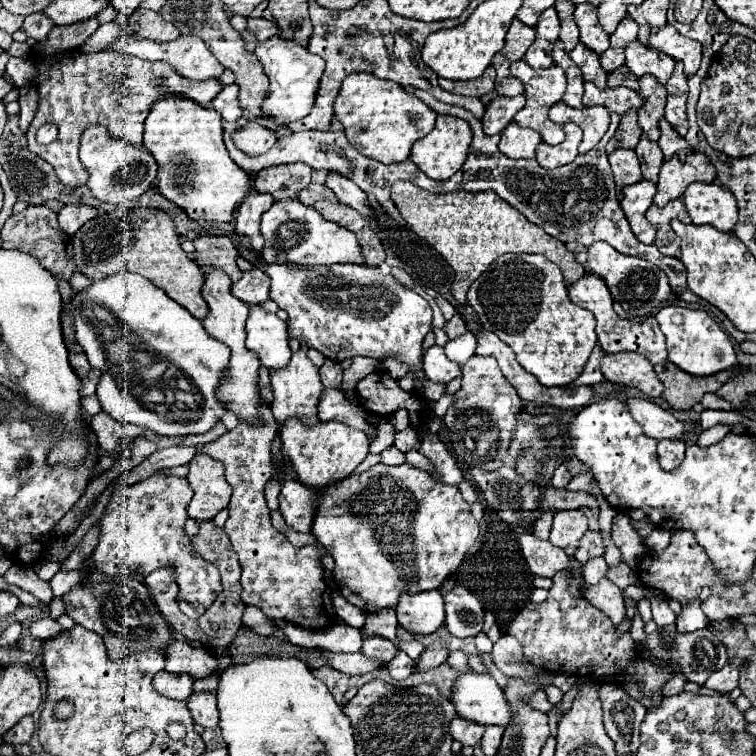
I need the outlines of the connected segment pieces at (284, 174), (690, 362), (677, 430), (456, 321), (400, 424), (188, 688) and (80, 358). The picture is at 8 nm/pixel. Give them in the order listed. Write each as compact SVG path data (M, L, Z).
M301 162L269 166L253 178L253 186L257 192L269 192L271 196L275 196L275 200L295 198L299 190L309 186L311 172L313 168Z
M663 306L659 308L655 318L667 338L669 360L683 372L689 372L693 376L711 376L735 366L735 350L729 336L707 312L683 306Z
M627 398L625 404L631 410L633 418L643 426L647 436L655 440L683 438L683 424L669 410L645 398Z
M455 314L455 318L451 318L445 324L443 330L449 334L449 338L457 338L457 336L461 336L461 334L467 332L467 326L465 326L465 320L461 318L461 314Z
M401 409L390 417L390 422L397 431L401 431L409 426L409 414L405 409Z
M167 670L157 672L157 676L153 678L153 686L159 694L163 694L165 698L173 698L173 700L185 700L191 692L193 692L193 684L195 678L189 674L171 674Z
M81 352L81 354L71 354L71 356L69 356L69 360L71 360L71 364L73 364L73 370L75 370L81 378L85 378L85 376L89 374L91 366L89 366L87 356L85 356L83 352Z

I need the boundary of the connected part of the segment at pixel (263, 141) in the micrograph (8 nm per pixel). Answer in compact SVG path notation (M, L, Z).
M241 122L233 134L233 140L243 152L247 152L249 156L257 156L269 150L277 142L277 136L275 130L263 128L257 122Z

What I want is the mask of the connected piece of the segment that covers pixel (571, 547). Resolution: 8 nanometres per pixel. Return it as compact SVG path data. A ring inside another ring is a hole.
M565 510L557 512L553 516L553 528L551 528L551 544L559 546L567 552L567 556L573 556L577 550L577 544L581 536L587 532L587 518L581 510Z

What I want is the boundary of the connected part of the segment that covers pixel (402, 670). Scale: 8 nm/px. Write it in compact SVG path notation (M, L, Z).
M399 650L397 656L387 664L387 670L395 680L407 678L413 672L413 668L415 668L415 660L411 660L403 650Z

